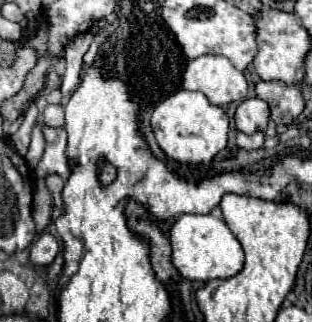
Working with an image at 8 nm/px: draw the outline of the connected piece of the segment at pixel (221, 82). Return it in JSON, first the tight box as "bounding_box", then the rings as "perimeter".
{"bounding_box":[182,55,248,105],"perimeter":[[[202,55],[188,61],[182,75],[182,87],[204,93],[214,105],[240,103],[248,95],[244,73],[222,55]]]}

